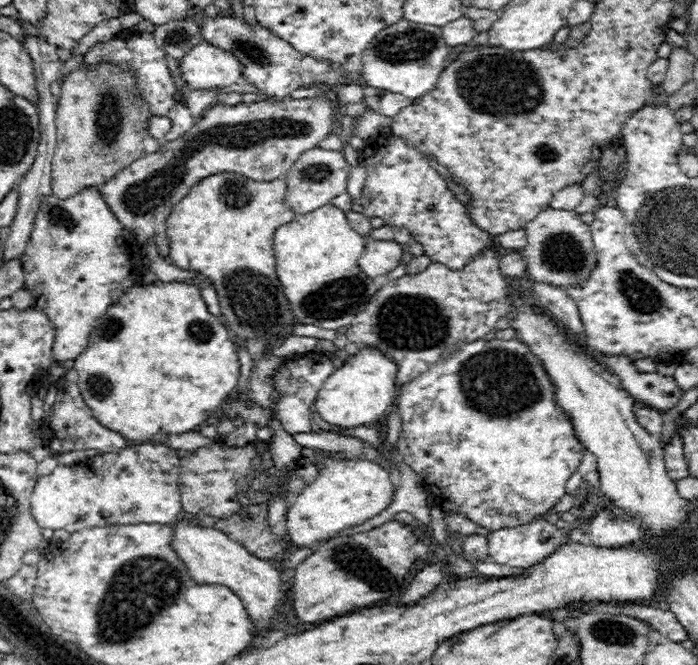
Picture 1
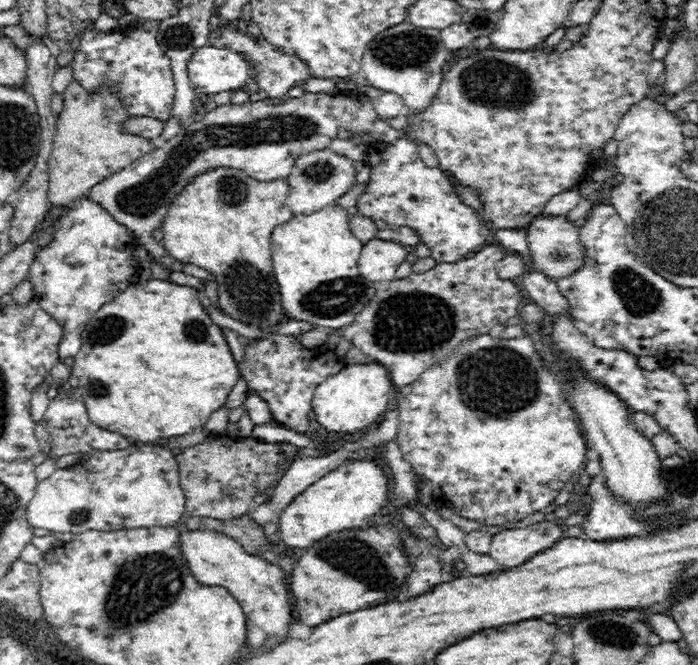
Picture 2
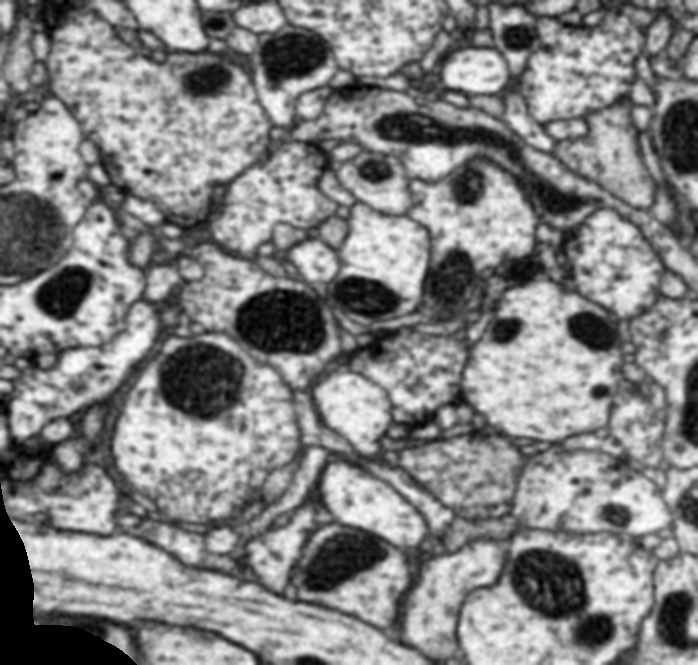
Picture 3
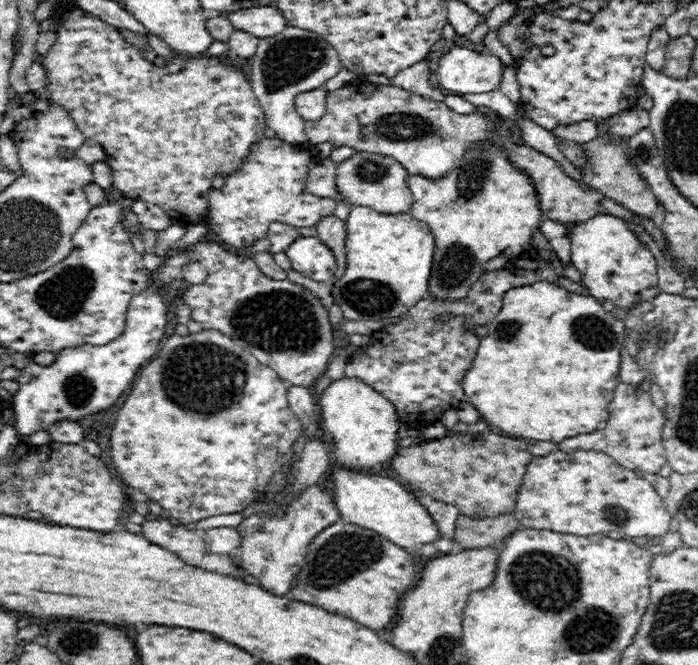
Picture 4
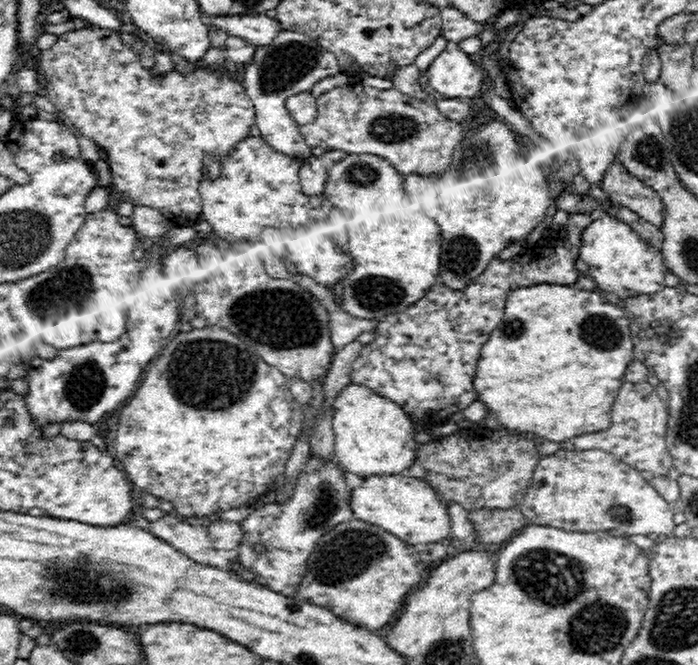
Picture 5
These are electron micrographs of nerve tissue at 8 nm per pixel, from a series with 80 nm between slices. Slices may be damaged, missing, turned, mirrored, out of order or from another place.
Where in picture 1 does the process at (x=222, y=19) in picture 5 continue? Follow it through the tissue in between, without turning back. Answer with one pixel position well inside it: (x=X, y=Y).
(x=431, y=7)

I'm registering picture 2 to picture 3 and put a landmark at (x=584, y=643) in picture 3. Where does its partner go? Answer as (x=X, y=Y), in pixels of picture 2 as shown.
(x=113, y=643)

